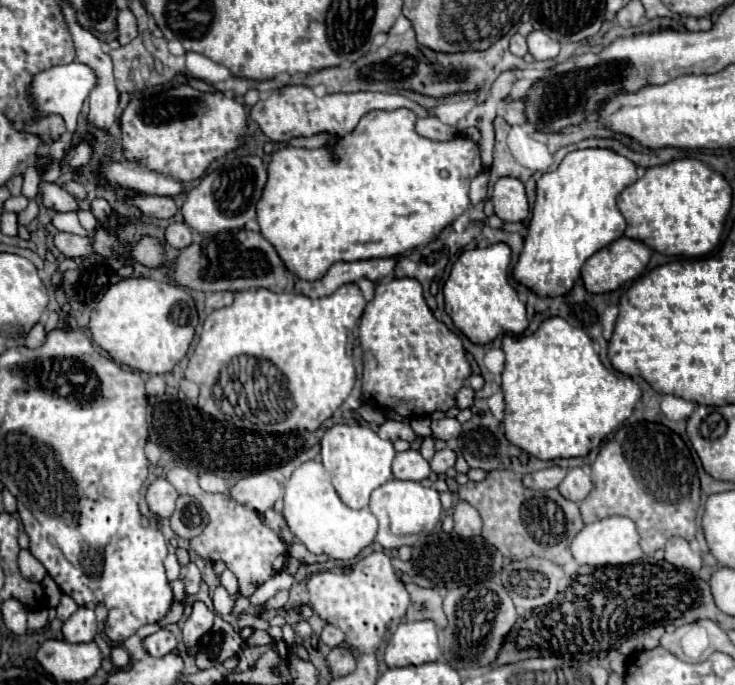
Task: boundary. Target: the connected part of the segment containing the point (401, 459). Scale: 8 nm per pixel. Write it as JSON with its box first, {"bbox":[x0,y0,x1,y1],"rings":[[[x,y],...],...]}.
{"bbox":[392,450,430,480],"rings":[[[406,450],[406,452],[398,452],[394,462],[392,462],[392,472],[394,478],[400,480],[424,480],[430,474],[430,464],[422,458],[422,454],[418,450]]]}

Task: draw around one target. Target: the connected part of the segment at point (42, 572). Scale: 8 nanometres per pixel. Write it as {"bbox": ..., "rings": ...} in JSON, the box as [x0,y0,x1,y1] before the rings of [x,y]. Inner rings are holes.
{"bbox":[18,550,46,582],"rings":[[[20,550],[18,566],[20,566],[20,572],[22,572],[22,576],[24,576],[26,580],[42,582],[44,576],[46,576],[46,568],[44,568],[28,550]]]}

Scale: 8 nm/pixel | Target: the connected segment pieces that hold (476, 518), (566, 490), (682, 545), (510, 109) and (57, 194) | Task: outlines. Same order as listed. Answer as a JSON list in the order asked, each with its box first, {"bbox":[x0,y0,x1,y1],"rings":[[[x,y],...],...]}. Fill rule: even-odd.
[{"bbox":[454,500,482,538],"rings":[[[458,500],[454,506],[454,532],[462,538],[472,538],[482,532],[482,518],[474,506]]]},{"bbox":[558,468,592,502],"rings":[[[572,468],[558,486],[560,494],[572,502],[582,502],[592,490],[590,476],[582,468]]]},{"bbox":[664,538,702,572],"rings":[[[670,538],[664,548],[664,558],[674,566],[684,566],[690,572],[702,568],[702,558],[690,548],[690,542],[684,538]]]},{"bbox":[504,100,524,124],"rings":[[[524,100],[508,102],[504,118],[508,124],[524,124]]]},{"bbox":[38,182,78,212],"rings":[[[40,182],[38,190],[42,196],[42,204],[48,204],[56,212],[76,212],[78,210],[76,198],[72,198],[64,188],[60,188],[54,182]]]}]

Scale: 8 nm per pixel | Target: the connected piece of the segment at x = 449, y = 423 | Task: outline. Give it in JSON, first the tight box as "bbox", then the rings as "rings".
{"bbox":[432,418,460,440],"rings":[[[440,418],[440,420],[432,420],[432,434],[434,438],[440,440],[452,440],[460,436],[460,422],[456,418]]]}

